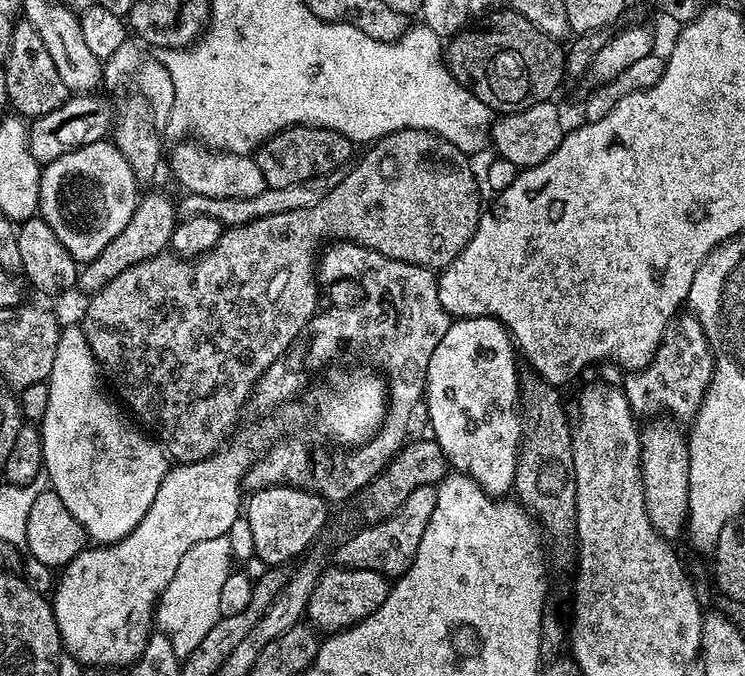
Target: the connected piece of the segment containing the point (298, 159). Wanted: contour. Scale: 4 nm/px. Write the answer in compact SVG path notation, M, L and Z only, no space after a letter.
M293 124L291 128L283 128L268 137L256 149L254 159L258 170L262 170L265 185L281 188L306 184L315 181L315 176L324 176L335 168L343 169L353 159L352 148L353 141L347 140L340 132L318 128L314 124Z

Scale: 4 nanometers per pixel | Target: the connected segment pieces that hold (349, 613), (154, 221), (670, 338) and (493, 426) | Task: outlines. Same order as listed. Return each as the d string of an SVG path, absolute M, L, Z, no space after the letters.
M332 566L321 572L320 580L310 594L306 616L308 620L312 619L311 627L321 633L342 632L346 628L353 628L359 620L374 614L374 610L378 610L382 602L386 602L389 591L389 577L382 572Z
M152 192L149 196L143 195L137 199L134 214L130 222L126 222L122 234L118 234L118 238L113 238L102 250L102 254L98 254L98 258L87 261L79 269L79 291L91 294L102 290L102 286L106 286L106 282L114 282L114 278L118 278L122 270L130 270L130 266L138 266L138 262L161 255L171 245L177 223L178 208L174 200L172 204L170 197L163 196L160 192Z
M680 314L665 330L653 360L640 371L629 371L624 376L622 391L633 413L648 412L654 406L688 422L695 417L696 409L704 399L713 371L712 349L708 346L702 326L695 316Z
M466 316L453 319L442 334L442 342L434 346L426 370L426 395L423 407L428 407L431 435L447 460L447 467L468 476L489 494L504 494L512 483L517 483L516 461L525 431L522 416L516 413L516 400L508 396L516 388L516 358L518 352L507 328L493 316Z

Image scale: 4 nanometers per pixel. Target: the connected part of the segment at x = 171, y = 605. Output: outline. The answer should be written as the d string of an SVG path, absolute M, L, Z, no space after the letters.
M219 536L210 538L191 547L178 562L178 570L174 570L174 578L160 595L156 606L154 620L170 638L170 646L174 646L174 654L181 658L198 650L198 642L210 634L210 626L214 626L221 614L219 599L226 578L234 572L232 566L231 537Z

